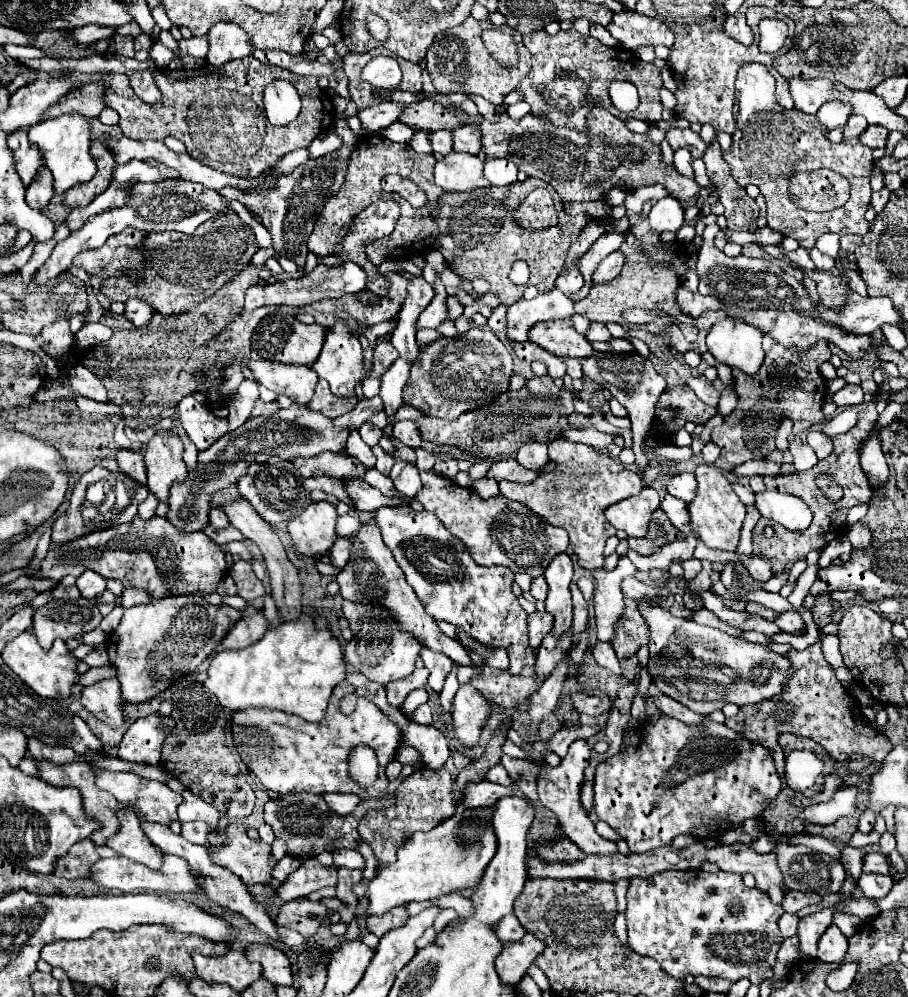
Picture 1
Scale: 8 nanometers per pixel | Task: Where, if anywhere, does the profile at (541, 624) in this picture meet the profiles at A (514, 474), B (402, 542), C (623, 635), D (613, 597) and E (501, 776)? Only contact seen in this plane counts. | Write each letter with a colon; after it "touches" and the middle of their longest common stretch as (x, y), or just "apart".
A: apart
B: touches (527, 631)
C: apart
D: apart
E: apart

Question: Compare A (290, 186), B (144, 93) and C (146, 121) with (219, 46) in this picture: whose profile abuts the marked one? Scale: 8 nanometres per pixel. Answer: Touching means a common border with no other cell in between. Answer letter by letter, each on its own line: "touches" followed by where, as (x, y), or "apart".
A: apart
B: apart
C: touches (227, 61)

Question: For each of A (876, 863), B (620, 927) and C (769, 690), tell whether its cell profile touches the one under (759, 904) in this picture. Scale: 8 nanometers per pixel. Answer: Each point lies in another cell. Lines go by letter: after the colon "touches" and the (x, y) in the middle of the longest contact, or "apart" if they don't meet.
A: apart
B: touches (626, 930)
C: apart

